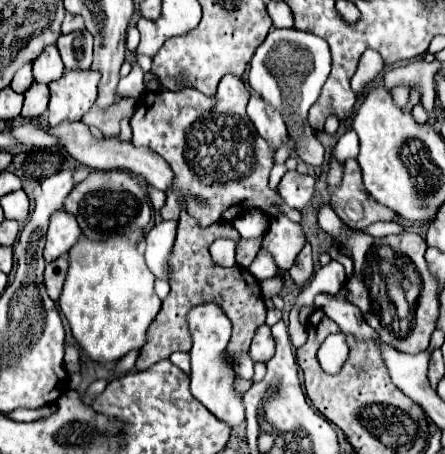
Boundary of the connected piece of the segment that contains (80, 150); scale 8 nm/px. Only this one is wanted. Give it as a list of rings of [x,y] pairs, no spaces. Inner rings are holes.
[[[63,122],[55,128],[37,124],[39,128],[45,128],[47,132],[51,132],[53,136],[57,136],[61,140],[61,144],[67,148],[67,152],[81,164],[93,168],[93,170],[123,170],[123,172],[133,172],[133,176],[145,180],[147,184],[159,188],[159,190],[167,190],[173,182],[173,172],[169,168],[169,164],[157,154],[151,152],[151,148],[135,148],[129,142],[123,142],[121,138],[103,138],[103,140],[95,140],[89,132],[89,128],[83,122]]]

